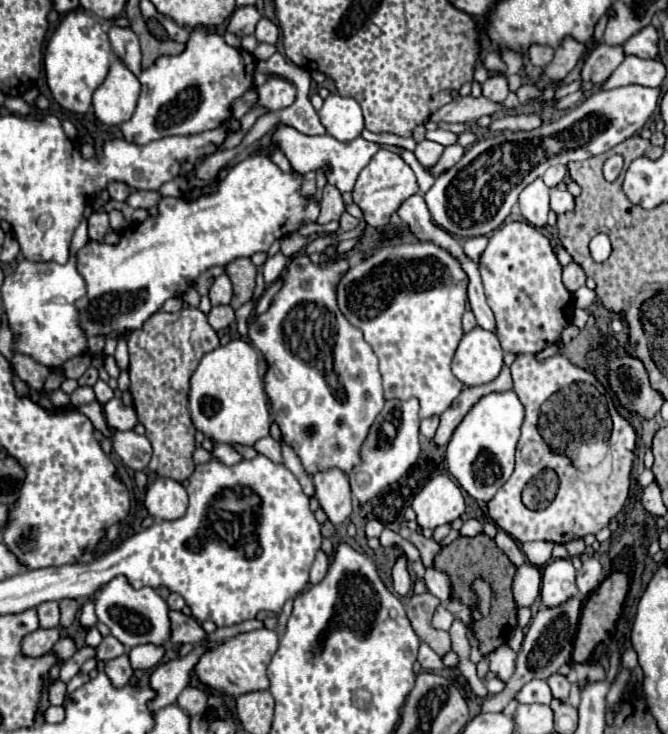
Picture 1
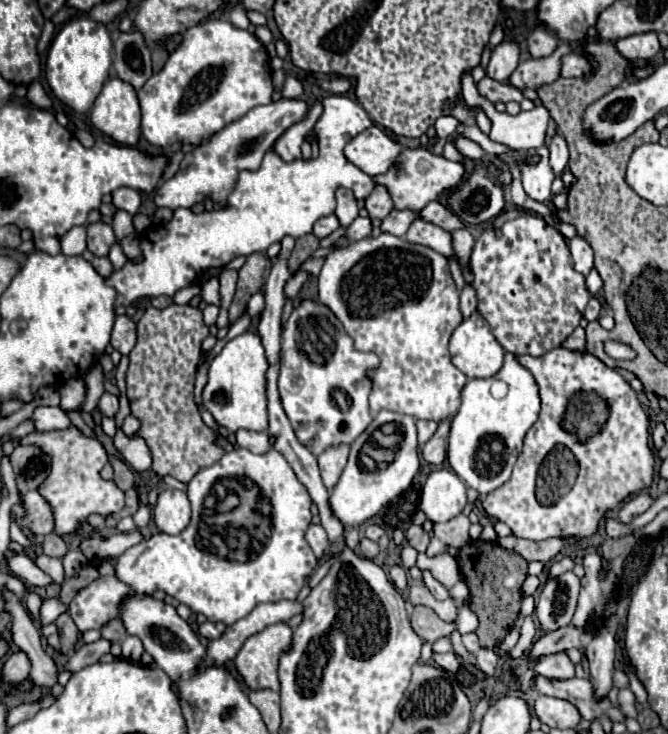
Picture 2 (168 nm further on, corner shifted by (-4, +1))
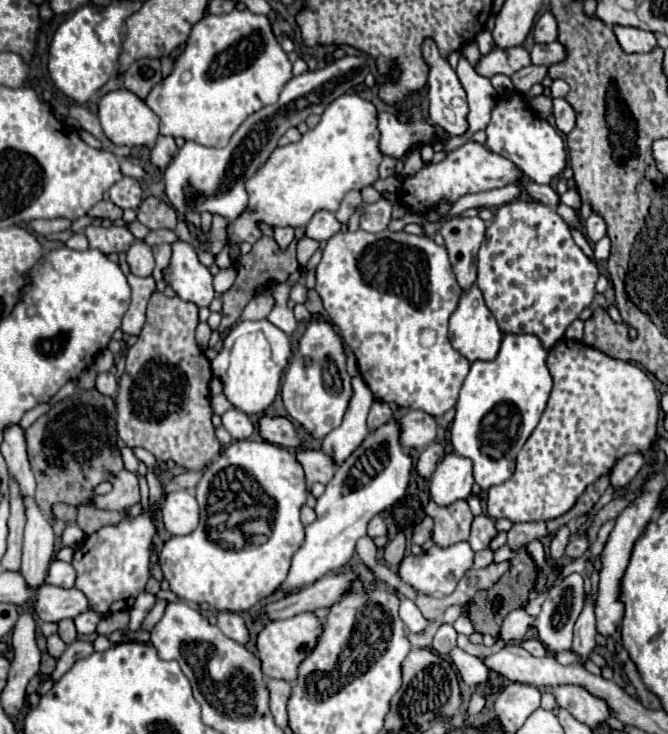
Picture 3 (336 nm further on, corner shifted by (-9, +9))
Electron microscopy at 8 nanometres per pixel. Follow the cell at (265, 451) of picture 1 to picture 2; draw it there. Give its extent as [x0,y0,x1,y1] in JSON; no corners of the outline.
[236,431,270,453]

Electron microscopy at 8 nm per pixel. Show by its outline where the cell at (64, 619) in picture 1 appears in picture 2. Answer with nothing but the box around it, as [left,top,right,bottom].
[56,613,78,655]

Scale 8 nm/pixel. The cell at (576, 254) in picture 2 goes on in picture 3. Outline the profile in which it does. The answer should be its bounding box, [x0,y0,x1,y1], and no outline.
[585,213,607,243]

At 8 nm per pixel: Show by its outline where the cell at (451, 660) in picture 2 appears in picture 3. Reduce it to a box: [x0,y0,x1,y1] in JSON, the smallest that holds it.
[449,647,489,687]

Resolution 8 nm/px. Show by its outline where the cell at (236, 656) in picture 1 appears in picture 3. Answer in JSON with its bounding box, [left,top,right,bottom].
[257,613,323,681]

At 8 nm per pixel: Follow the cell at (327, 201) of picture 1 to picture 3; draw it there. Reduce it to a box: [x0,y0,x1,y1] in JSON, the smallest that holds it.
[305,211,341,243]

